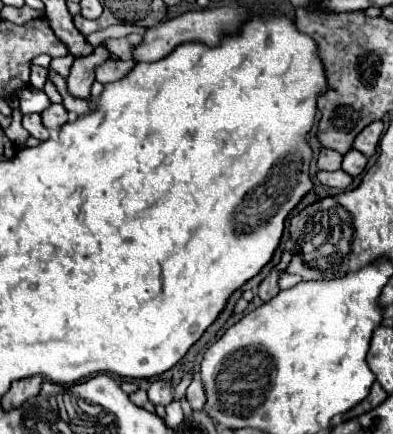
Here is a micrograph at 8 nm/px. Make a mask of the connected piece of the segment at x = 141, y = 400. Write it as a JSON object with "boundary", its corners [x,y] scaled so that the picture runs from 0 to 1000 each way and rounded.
{"boundary":[[[354,896],[354,901],[344,901],[338,910],[328,910],[333,915],[333,924],[349,933],[349,938],[359,938],[359,942],[374,942],[374,947],[394,947],[394,938],[389,938],[389,929],[374,919],[374,901],[364,901],[364,896]]]}

